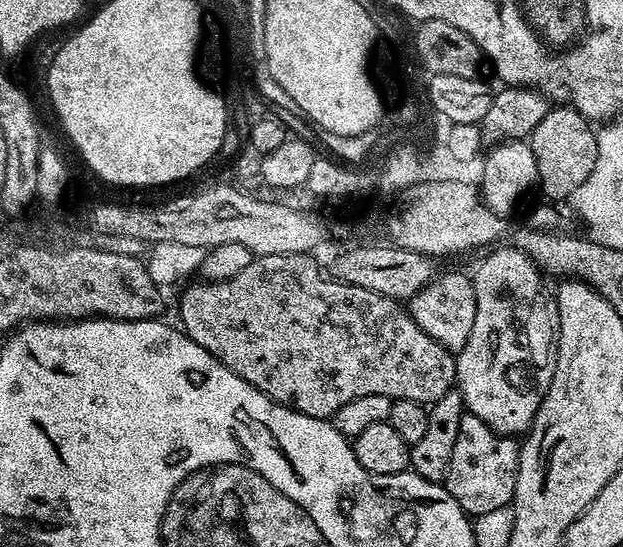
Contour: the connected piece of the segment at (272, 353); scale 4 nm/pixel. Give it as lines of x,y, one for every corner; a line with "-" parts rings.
261,254
252,257
249,268
245,268
245,272
241,272
229,280
224,282
198,281
193,283
179,298
180,320
178,319
178,321
181,323
183,333
189,335
197,344
201,344
201,348
205,348
205,352
209,352
217,360
221,360
221,364
225,364
225,368
229,368
237,376
241,376
241,380
253,384
253,388
257,388
262,394
269,396
279,406
287,406
290,410
296,410
305,416
330,419
338,412
340,406
349,404
349,400
357,400
357,396
389,396
392,400
404,398
430,404
441,400
441,396
448,394
456,385
455,354
446,350
437,340
430,338
413,321
410,313
404,307
403,310
399,307
402,305
396,299
386,298
377,292
369,292
365,288
347,286
334,276
326,278
322,268
319,267
318,260
311,254

